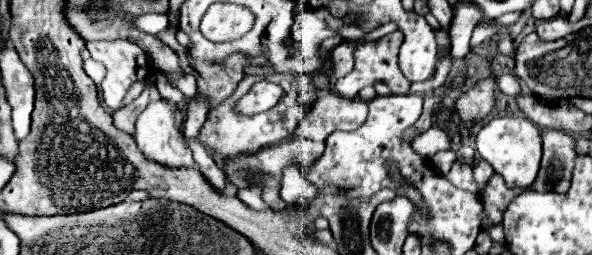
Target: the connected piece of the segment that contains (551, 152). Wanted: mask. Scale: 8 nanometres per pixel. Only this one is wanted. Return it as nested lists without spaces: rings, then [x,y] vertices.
[[[564,131],[542,133],[544,141],[544,155],[540,163],[540,171],[536,181],[532,183],[532,191],[556,191],[564,193],[570,187],[574,159],[576,153],[576,139],[572,135],[564,135]]]

